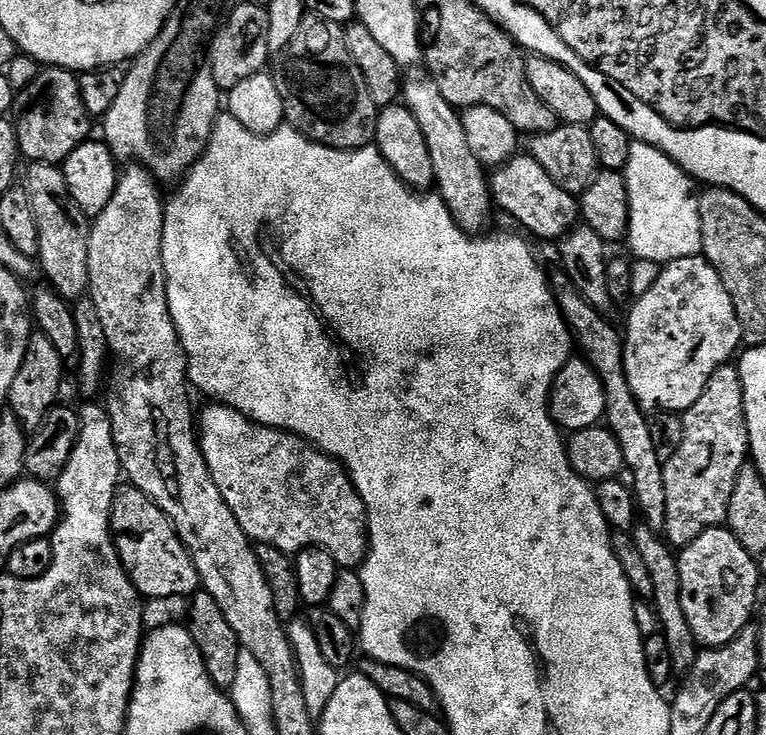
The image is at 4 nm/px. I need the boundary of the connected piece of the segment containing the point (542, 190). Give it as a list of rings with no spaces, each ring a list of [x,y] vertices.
[[[517,154],[499,165],[491,173],[490,187],[495,207],[499,211],[501,208],[506,215],[513,216],[525,228],[523,231],[529,237],[537,236],[540,240],[559,241],[567,232],[577,227],[581,219],[577,197],[562,190],[562,186],[558,186],[558,182],[550,178],[550,174],[531,154]]]

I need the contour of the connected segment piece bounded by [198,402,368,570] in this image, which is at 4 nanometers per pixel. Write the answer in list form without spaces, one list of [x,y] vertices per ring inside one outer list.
[[[223,402],[209,405],[198,412],[200,449],[214,478],[214,486],[218,486],[226,506],[230,506],[249,540],[269,544],[289,554],[301,552],[303,548],[325,548],[340,568],[359,569],[368,555],[368,515],[343,464],[283,428],[257,424]]]

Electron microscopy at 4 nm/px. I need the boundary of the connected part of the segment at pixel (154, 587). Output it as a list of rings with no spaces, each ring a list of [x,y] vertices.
[[[117,488],[112,503],[112,541],[116,544],[116,553],[120,555],[128,577],[141,597],[148,599],[149,596],[152,600],[168,600],[171,596],[188,598],[201,587],[198,570],[175,526],[141,488]]]

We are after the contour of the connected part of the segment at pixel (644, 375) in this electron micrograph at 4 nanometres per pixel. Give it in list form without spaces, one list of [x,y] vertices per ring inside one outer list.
[[[690,254],[681,260],[671,261],[661,271],[658,282],[654,282],[654,286],[650,286],[650,290],[646,290],[646,294],[639,297],[635,303],[636,305],[633,306],[632,313],[628,316],[628,329],[623,329],[622,332],[624,369],[626,370],[626,378],[630,382],[630,390],[634,390],[634,398],[640,403],[640,407],[645,410],[663,410],[665,412],[683,414],[688,411],[690,406],[694,406],[694,402],[698,402],[698,398],[702,398],[702,390],[706,390],[706,382],[710,382],[714,370],[718,370],[723,364],[729,363],[737,355],[738,349],[741,347],[742,333],[740,331],[740,323],[738,322],[738,314],[734,310],[734,302],[722,282],[722,278],[714,270],[712,263],[704,259],[703,255]]]

